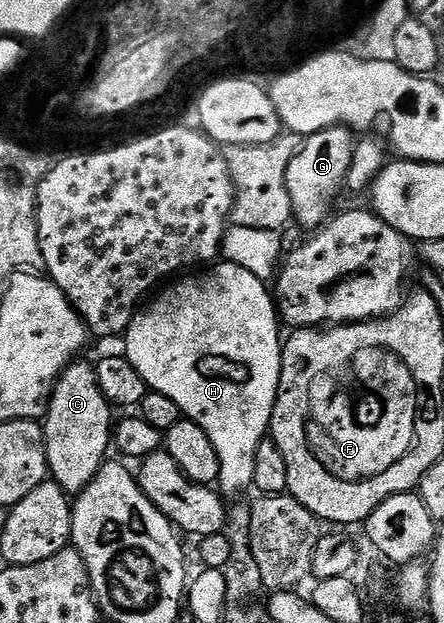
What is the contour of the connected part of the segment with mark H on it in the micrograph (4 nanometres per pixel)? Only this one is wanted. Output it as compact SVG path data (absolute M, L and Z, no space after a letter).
M219 262L188 276L191 276L188 280L176 279L167 286L172 288L164 287L151 305L148 303L142 310L136 311L125 333L125 355L150 391L173 398L180 413L186 419L197 422L197 426L209 434L209 442L213 442L213 450L217 450L217 458L221 462L218 491L224 501L234 502L246 497L247 491L252 491L257 446L268 435L271 426L283 357L283 340L279 336L281 320L272 289L242 266Z

